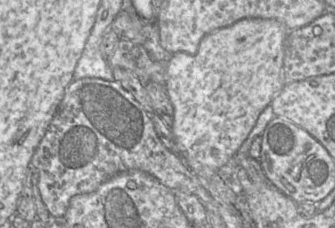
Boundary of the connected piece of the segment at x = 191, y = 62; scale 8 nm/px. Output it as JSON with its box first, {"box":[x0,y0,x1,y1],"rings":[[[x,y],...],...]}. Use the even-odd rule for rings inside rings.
{"box":[166,18,287,177],"rings":[[[247,18],[207,34],[195,54],[177,52],[167,61],[166,91],[174,108],[171,126],[182,160],[197,177],[216,174],[238,151],[260,113],[284,86],[282,67],[287,30],[275,19]]]}

